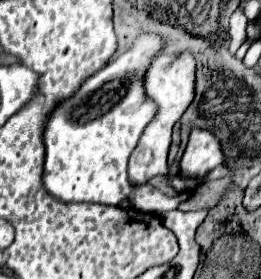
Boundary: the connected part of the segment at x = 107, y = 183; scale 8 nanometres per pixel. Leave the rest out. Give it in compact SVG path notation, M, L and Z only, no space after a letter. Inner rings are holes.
M140 33L126 53L86 79L70 99L62 101L52 111L44 131L44 187L48 193L64 203L88 201L118 207L128 201L132 209L156 215L164 215L176 209L180 201L190 198L188 193L169 197L148 183L134 185L126 173L130 153L136 149L140 135L156 115L156 103L144 91L144 73L152 57L164 47L166 41L160 35Z

